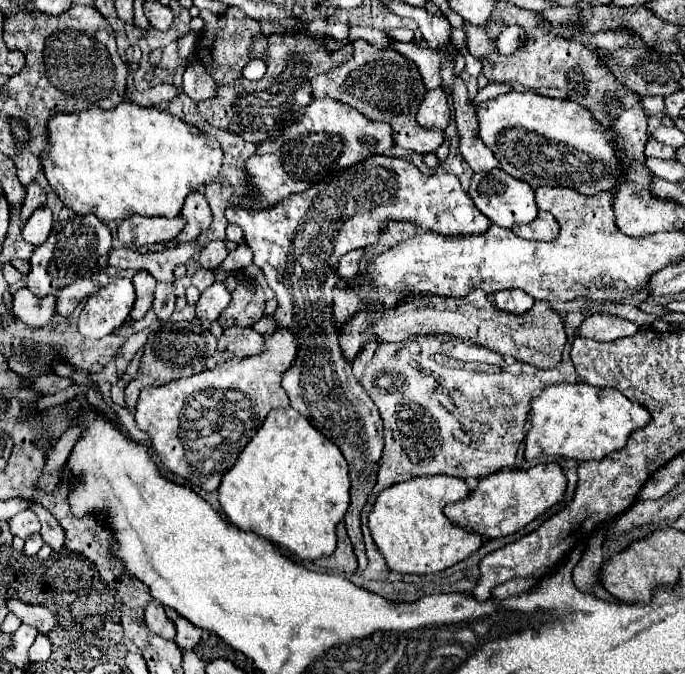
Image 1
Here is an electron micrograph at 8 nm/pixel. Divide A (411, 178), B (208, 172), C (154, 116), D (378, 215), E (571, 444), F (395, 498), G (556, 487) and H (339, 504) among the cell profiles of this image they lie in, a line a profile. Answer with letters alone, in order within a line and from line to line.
A D
B C
E
F
G
H

